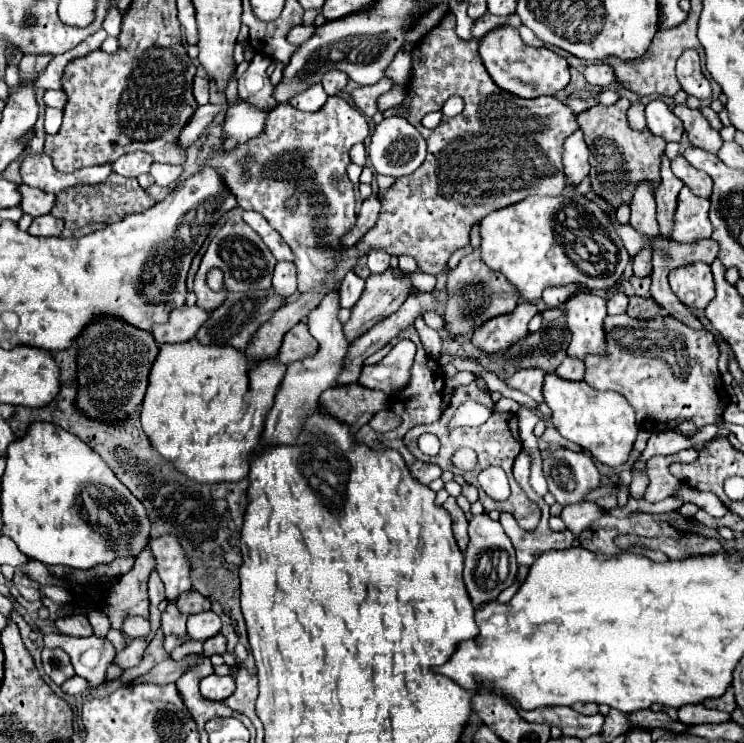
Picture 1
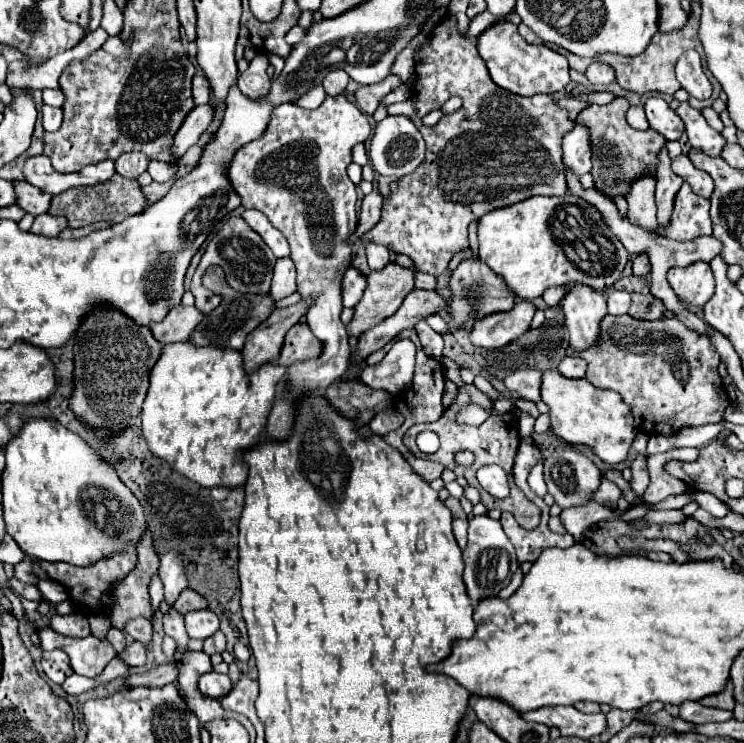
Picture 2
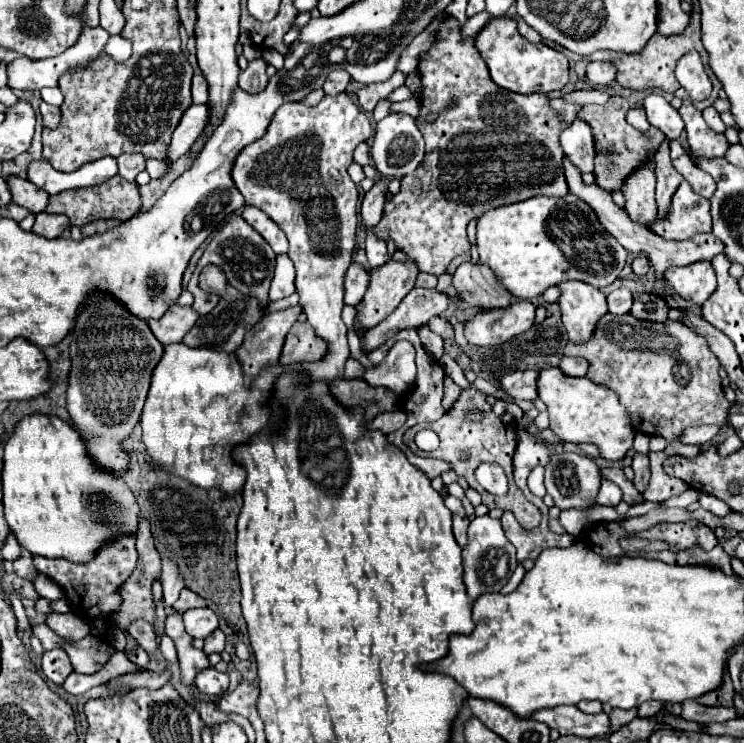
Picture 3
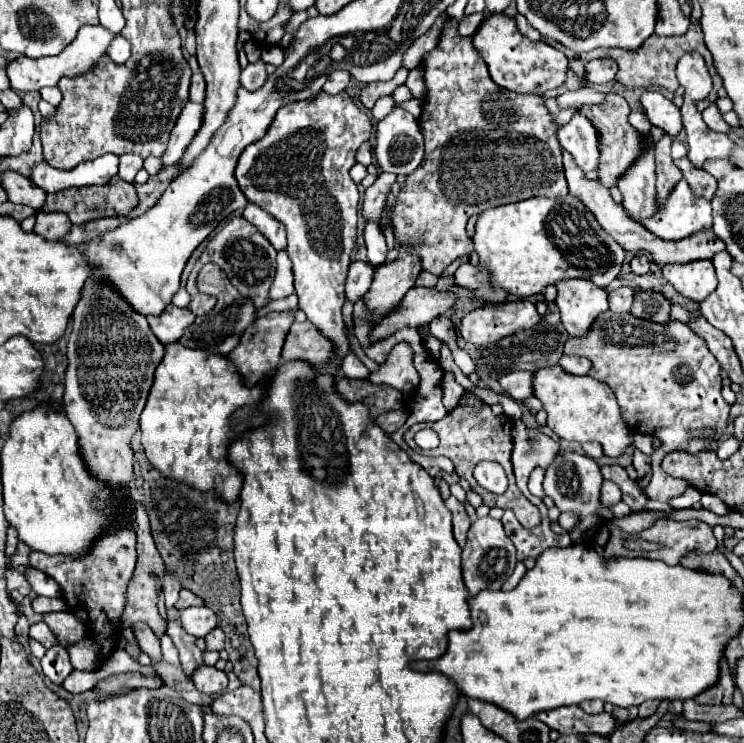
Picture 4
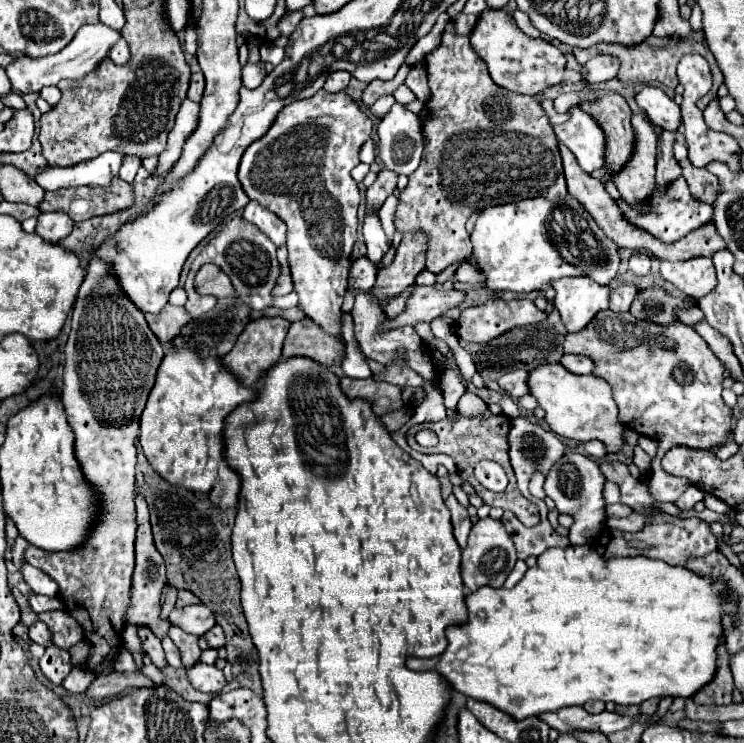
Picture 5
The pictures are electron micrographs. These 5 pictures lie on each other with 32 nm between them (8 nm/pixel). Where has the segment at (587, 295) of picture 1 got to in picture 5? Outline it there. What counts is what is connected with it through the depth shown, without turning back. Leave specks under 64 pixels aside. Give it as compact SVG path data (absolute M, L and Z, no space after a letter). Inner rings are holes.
M588 276L554 280L552 288L556 290L554 306L568 332L582 330L596 312L608 308L610 286L600 286Z

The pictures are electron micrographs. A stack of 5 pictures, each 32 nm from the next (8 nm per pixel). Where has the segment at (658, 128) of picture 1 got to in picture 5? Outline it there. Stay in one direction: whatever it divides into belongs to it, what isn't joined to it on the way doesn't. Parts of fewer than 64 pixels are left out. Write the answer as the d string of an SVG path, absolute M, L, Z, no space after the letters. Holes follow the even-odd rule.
M644 86L636 94L636 104L640 110L660 128L676 132L680 126L680 106L666 96L664 90L656 86Z

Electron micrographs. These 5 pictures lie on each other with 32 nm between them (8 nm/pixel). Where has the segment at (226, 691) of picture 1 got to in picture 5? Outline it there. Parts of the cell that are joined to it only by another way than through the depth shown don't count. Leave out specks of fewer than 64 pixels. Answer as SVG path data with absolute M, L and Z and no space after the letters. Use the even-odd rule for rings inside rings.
M196 662L192 668L188 668L186 678L196 690L202 692L220 692L226 684L222 670L204 662Z

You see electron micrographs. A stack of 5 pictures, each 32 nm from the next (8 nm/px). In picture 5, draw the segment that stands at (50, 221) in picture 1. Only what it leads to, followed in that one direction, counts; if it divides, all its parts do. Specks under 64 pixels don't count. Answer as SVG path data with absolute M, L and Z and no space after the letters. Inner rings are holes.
M52 212L52 214L40 214L36 234L42 236L46 242L60 244L74 228L72 218L66 212Z

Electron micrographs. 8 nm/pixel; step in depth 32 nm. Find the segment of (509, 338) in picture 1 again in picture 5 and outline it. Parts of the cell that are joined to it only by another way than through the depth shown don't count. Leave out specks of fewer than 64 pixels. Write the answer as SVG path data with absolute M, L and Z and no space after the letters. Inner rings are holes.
M488 300L482 306L472 306L460 312L460 318L456 320L456 336L466 342L490 342L492 338L500 336L502 332L516 328L516 326L526 326L526 324L538 324L540 320L546 318L546 312L538 310L532 300Z

